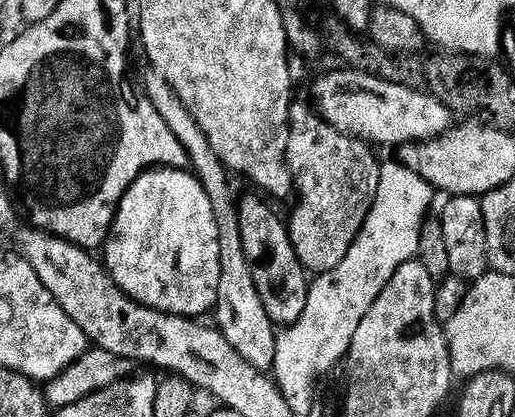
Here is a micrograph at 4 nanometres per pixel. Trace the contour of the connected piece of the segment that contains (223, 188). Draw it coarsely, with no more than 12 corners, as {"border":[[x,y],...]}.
{"border":[[156,71],[143,84],[215,210],[216,327],[260,372],[278,329],[244,250],[234,177]]}

